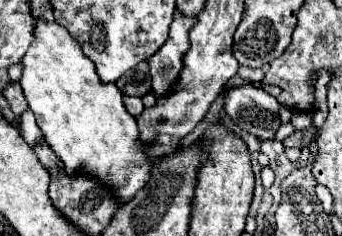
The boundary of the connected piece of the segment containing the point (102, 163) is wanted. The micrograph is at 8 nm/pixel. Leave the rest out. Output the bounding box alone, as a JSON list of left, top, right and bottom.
[18,19,158,203]

